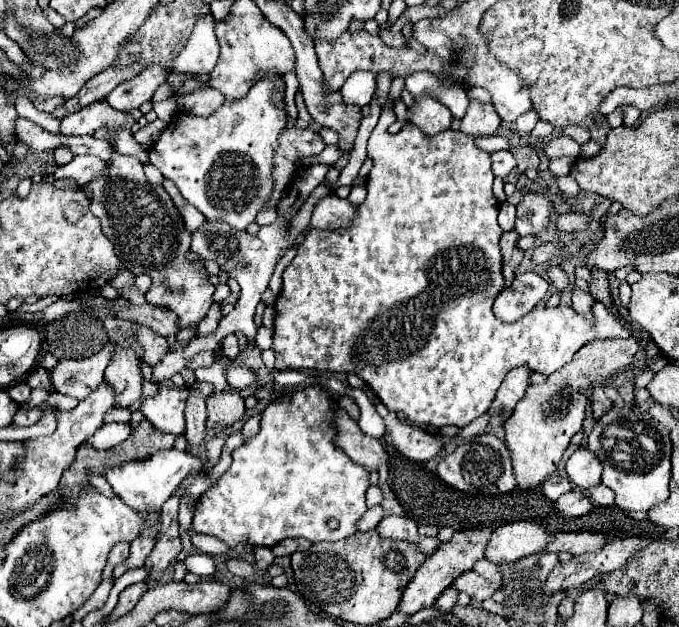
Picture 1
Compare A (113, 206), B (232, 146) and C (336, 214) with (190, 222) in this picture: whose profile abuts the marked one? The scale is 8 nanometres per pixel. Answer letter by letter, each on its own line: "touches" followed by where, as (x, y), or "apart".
A: touches (177, 210)
B: touches (186, 199)
C: apart

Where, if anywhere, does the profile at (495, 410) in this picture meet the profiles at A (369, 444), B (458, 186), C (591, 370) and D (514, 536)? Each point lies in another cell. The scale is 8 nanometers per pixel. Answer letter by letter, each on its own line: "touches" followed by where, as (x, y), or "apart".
A: apart
B: touches (503, 380)
C: touches (515, 406)
D: apart

